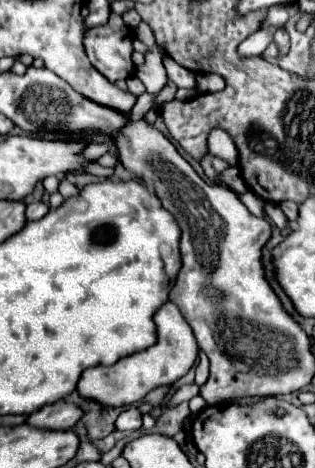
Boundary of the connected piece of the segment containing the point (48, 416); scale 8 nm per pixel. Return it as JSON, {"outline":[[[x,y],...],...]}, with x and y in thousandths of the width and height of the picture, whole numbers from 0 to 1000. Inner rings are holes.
{"outline":[[[190,855],[95,885],[83,893],[83,906],[133,919],[216,919],[254,897],[254,889],[260,889],[260,876],[248,868],[229,868]]]}

